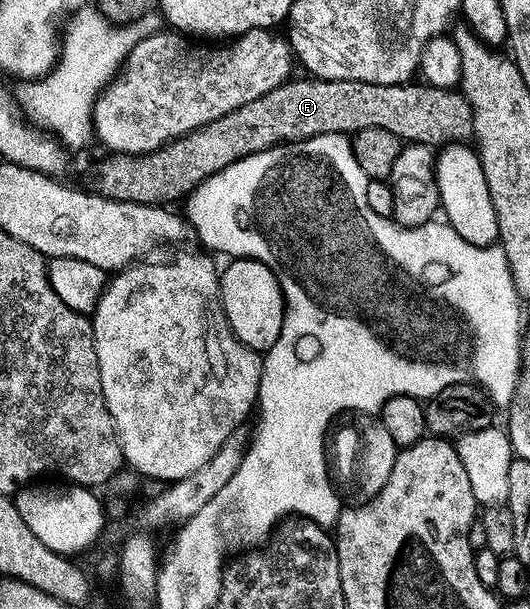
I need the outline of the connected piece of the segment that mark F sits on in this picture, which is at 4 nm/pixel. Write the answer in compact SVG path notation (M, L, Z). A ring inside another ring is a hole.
M318 76L296 77L283 85L273 88L265 96L213 120L208 126L200 130L193 130L173 142L168 142L160 150L150 150L147 154L116 154L108 153L91 174L99 178L97 192L101 197L113 201L136 202L146 206L161 206L175 204L178 200L186 199L187 195L195 190L208 178L223 170L229 164L241 160L250 154L260 154L270 146L277 146L284 142L300 142L302 138L312 138L318 134L339 134L354 132L365 128L389 128L398 138L426 142L432 147L439 148L448 140L463 140L472 133L471 105L468 104L462 93L446 94L439 86L415 86L404 84L401 86L378 86L368 82L328 82Z

